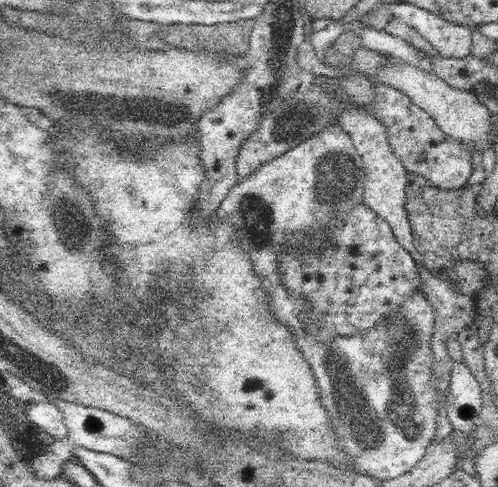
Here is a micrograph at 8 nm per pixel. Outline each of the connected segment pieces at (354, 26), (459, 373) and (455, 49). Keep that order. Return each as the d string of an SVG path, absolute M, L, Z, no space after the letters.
M356 20L344 24L344 30L358 34L357 38L360 38L363 48L388 54L394 58L400 58L413 66L432 72L430 61L424 58L424 54L418 53L420 50L415 49L410 43L400 39L400 37L386 33L384 29L375 30L372 27L364 26L360 20Z
M454 360L445 409L453 430L465 432L469 444L474 441L474 436L477 436L480 427L482 403L481 388L476 377L468 370L464 362Z
M409 2L386 4L400 22L416 29L444 58L462 59L471 55L472 30L455 25L442 16Z

